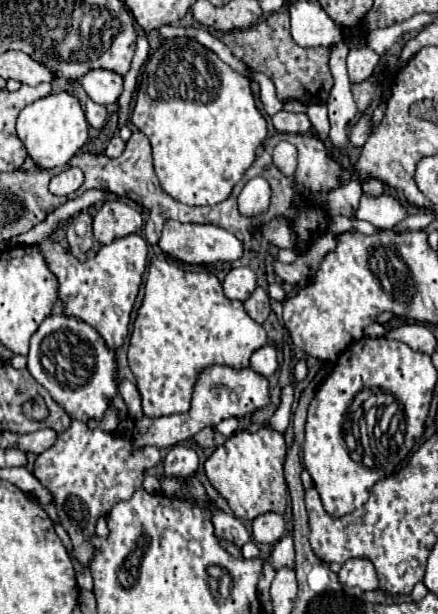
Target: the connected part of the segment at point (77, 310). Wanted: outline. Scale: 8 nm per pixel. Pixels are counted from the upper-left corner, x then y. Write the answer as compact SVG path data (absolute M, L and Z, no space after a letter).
M130 234L126 238L114 240L112 244L100 246L100 252L86 262L78 262L70 252L62 250L60 244L52 240L38 244L38 248L58 278L58 292L64 302L64 314L76 316L94 326L106 340L108 348L120 348L128 336L130 312L144 278L142 273L146 272L148 265L148 244L142 236Z

